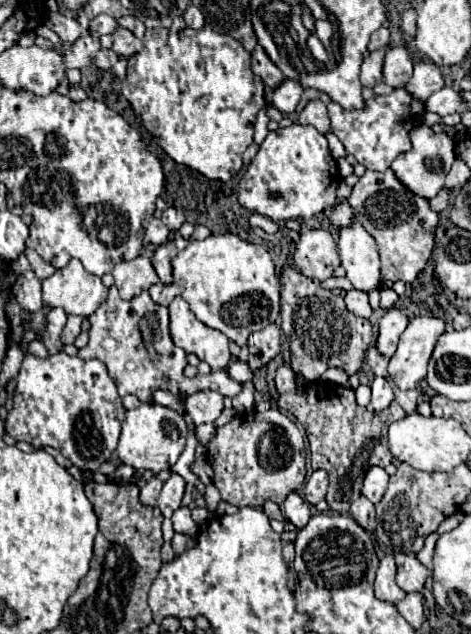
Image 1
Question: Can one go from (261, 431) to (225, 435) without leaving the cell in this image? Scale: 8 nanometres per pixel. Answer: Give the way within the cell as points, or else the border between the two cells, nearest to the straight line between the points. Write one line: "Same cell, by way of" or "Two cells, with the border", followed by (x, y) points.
Same cell, by way of (232, 442)

